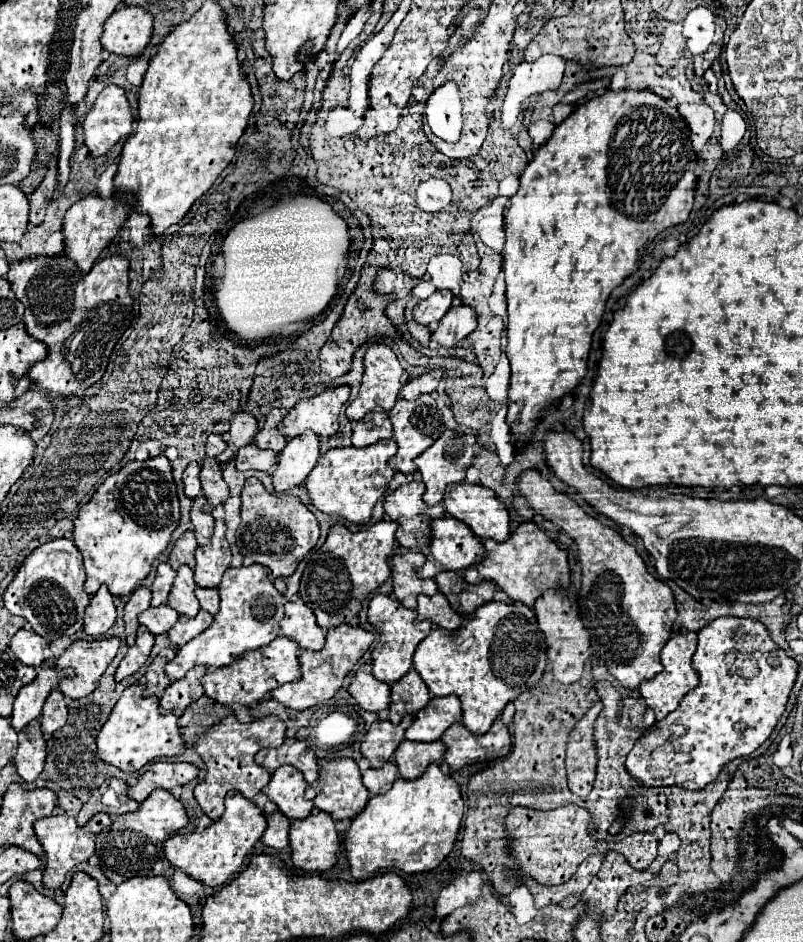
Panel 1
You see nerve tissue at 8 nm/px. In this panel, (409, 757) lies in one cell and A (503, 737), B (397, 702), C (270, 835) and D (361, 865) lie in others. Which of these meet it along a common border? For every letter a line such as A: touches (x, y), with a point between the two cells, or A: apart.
A: touches (445, 748)
B: apart
C: apart
D: touches (418, 776)

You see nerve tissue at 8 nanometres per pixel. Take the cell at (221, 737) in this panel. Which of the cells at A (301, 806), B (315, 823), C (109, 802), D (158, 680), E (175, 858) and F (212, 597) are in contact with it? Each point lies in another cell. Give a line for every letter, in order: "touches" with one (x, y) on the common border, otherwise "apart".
A: touches (267, 783)
B: apart
C: apart
D: apart
E: touches (226, 796)
F: apart

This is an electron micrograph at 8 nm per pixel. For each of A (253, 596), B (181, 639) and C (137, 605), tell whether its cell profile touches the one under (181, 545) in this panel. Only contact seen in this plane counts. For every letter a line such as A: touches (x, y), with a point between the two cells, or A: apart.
A: apart
B: apart
C: apart

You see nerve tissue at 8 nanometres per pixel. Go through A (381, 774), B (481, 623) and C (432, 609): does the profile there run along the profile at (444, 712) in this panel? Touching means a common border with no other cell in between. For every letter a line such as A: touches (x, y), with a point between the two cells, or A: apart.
A: apart
B: touches (457, 696)
C: apart

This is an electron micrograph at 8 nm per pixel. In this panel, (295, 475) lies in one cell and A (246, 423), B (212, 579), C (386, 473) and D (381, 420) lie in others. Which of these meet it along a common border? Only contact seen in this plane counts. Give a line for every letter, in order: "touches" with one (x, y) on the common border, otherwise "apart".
A: apart
B: apart
C: touches (312, 468)
D: apart

